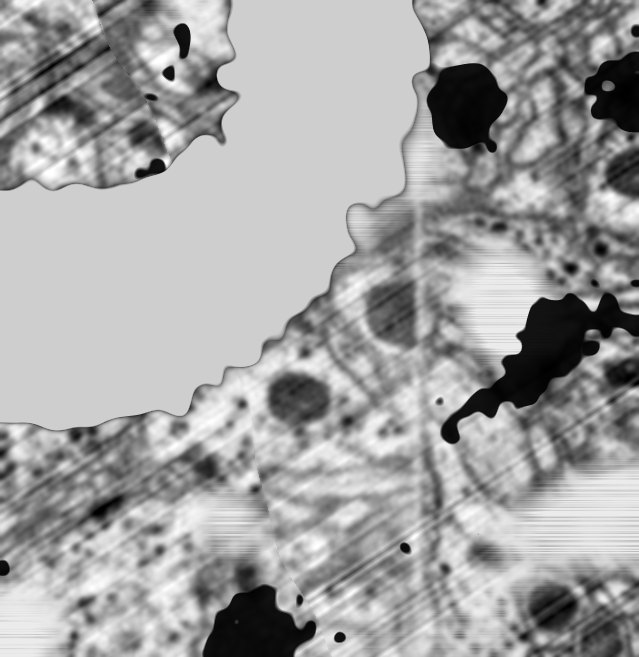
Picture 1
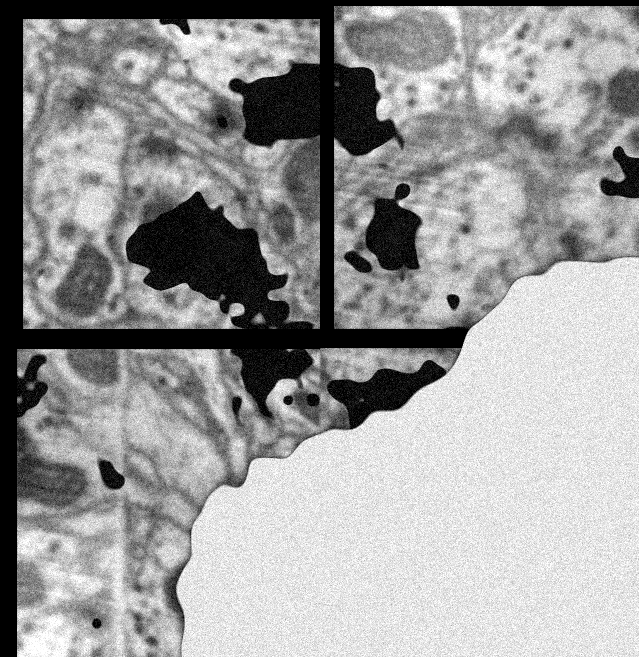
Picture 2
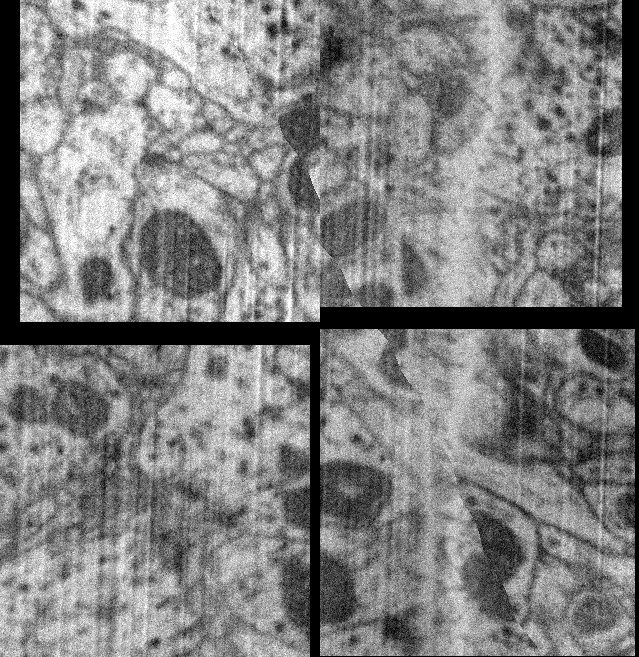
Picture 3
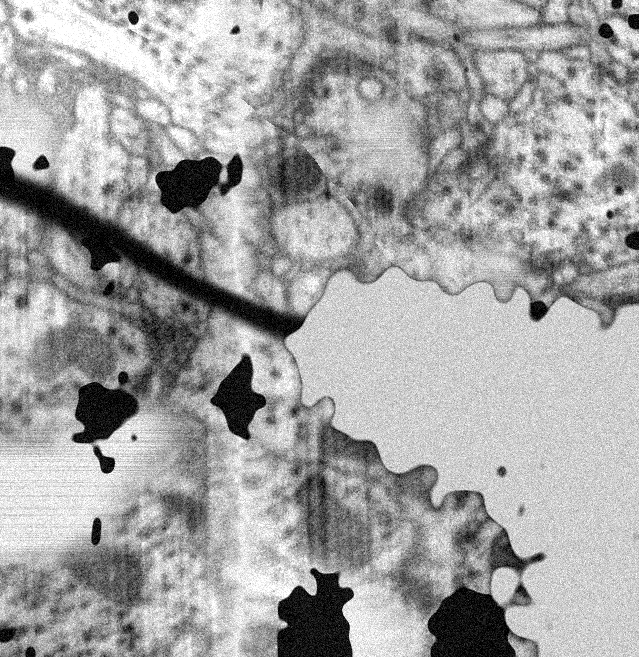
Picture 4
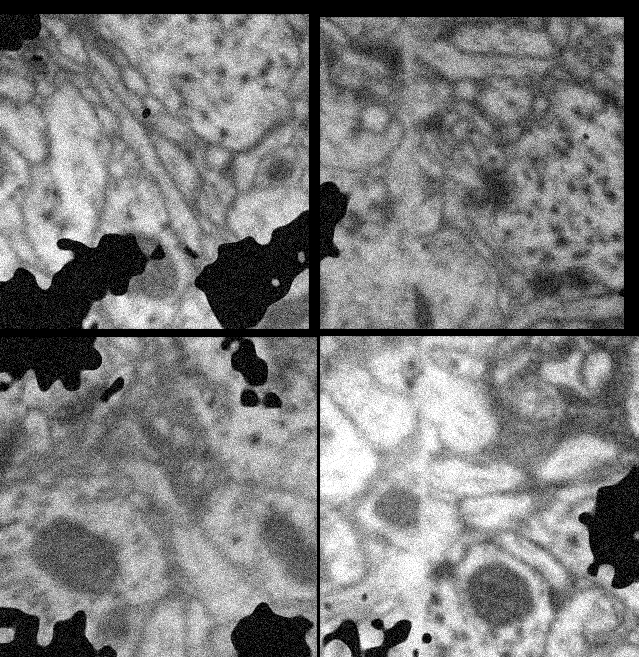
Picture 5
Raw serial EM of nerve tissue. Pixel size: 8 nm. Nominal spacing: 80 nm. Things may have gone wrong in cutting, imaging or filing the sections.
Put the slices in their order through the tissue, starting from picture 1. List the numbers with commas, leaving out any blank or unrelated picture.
1, 2, 3, 4, 5

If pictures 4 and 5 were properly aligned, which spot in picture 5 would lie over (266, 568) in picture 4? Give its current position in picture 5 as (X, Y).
(242, 591)

